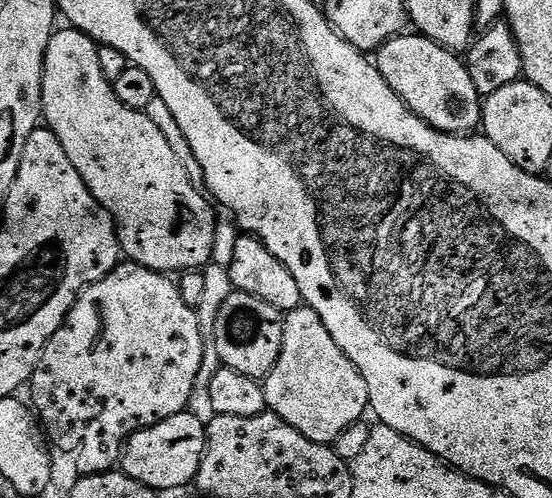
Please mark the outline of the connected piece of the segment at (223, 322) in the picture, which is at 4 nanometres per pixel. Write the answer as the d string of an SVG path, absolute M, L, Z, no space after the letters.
M234 291L227 295L223 307L219 307L219 315L211 330L211 349L217 352L224 368L239 371L239 375L264 379L283 351L284 330L285 314L271 307L271 303L263 303L263 299L255 299L255 295Z

